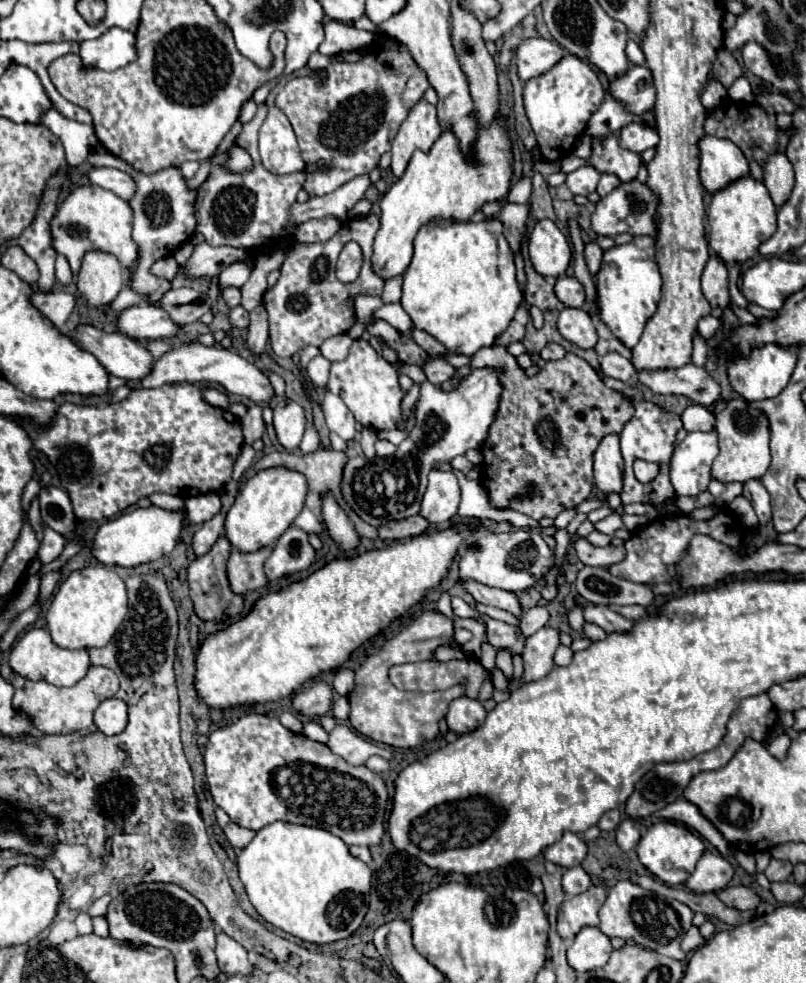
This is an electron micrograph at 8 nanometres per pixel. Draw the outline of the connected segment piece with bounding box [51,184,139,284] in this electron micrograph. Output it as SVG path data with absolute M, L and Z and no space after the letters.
M93 184L79 186L77 190L73 190L67 196L67 200L61 204L61 208L57 210L55 218L51 220L53 246L59 254L67 256L73 274L79 272L81 260L87 252L99 250L99 252L109 252L119 258L119 262L129 272L129 284L131 284L133 268L137 268L137 260L139 260L137 244L133 244L131 230L133 230L133 210L129 208L129 202Z

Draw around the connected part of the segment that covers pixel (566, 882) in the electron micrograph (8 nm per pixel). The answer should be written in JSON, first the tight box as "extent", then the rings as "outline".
{"extent":[562,866,591,896],"outline":[[[581,866],[565,870],[565,874],[562,877],[562,888],[567,894],[577,896],[577,894],[585,892],[589,886],[591,886],[591,878]]]}

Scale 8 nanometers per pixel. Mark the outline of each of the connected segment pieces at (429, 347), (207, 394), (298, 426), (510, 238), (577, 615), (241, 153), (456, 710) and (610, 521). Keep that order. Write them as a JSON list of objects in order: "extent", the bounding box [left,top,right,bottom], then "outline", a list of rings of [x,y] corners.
[{"extent":[411,326,447,356],"outline":[[[415,326],[411,328],[411,338],[429,354],[429,356],[435,356],[435,354],[443,354],[447,352],[445,346],[441,342],[437,342],[431,334],[427,334],[425,330],[417,330]]]},{"extent":[203,386,229,410],"outline":[[[205,386],[205,388],[203,388],[203,398],[205,398],[211,406],[217,406],[217,408],[223,408],[223,410],[229,406],[227,396],[225,396],[221,390],[213,388],[213,386]]]},{"extent":[273,400,305,450],"outline":[[[277,400],[273,404],[273,426],[281,446],[295,450],[305,432],[305,410],[293,400]]]},{"extent":[499,202,529,252],"outline":[[[507,202],[499,214],[499,220],[503,224],[503,234],[511,246],[513,252],[519,250],[521,244],[521,234],[525,230],[525,220],[527,220],[529,208],[523,204],[511,204]]]},{"extent":[569,604,585,632],"outline":[[[573,604],[573,606],[569,608],[569,624],[571,624],[573,630],[583,632],[583,624],[585,624],[585,620],[583,620],[583,610],[581,610],[579,604]]]},{"extent":[229,148,251,172],"outline":[[[231,148],[229,150],[229,168],[235,172],[251,170],[251,158],[243,148]]]},{"extent":[445,696,487,736],"outline":[[[461,696],[449,704],[449,712],[447,712],[445,720],[447,720],[449,732],[453,732],[455,736],[461,736],[461,734],[473,732],[473,728],[481,726],[485,716],[487,716],[487,712],[479,700]]]},{"extent":[595,512,623,536],"outline":[[[617,512],[595,524],[595,530],[597,530],[597,532],[601,532],[601,534],[609,534],[609,536],[613,536],[613,532],[619,530],[619,528],[623,528],[623,522],[621,522],[621,518],[619,518]]]}]

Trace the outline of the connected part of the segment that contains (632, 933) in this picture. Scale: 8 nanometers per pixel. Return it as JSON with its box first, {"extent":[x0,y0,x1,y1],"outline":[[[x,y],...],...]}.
{"extent":[599,880,693,960],"outline":[[[621,880],[609,890],[607,900],[605,900],[603,908],[599,910],[599,918],[601,918],[599,930],[609,938],[617,936],[623,940],[633,940],[647,950],[661,952],[675,960],[685,958],[685,952],[679,948],[679,944],[691,926],[693,910],[689,912],[689,906],[685,906],[677,900],[657,896],[629,880]]]}

